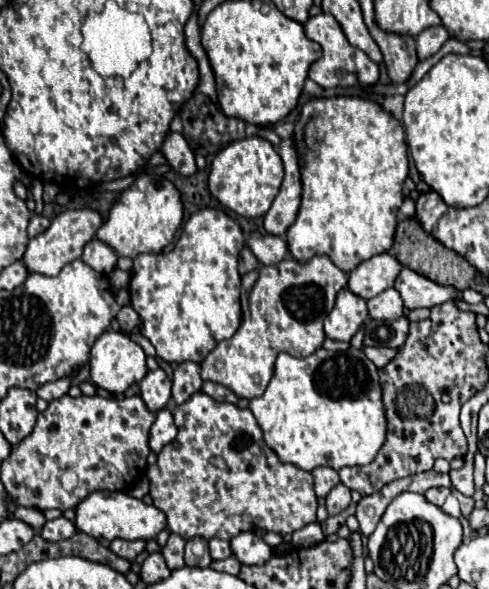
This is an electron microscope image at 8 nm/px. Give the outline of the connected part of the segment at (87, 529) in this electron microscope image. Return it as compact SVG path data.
M94 491L90 493L86 499L82 499L76 505L76 517L74 517L74 525L76 529L80 529L82 533L88 533L96 539L154 539L164 527L166 527L166 517L160 509L156 509L154 505L146 505L144 501L126 495L126 493L118 493L118 491Z

